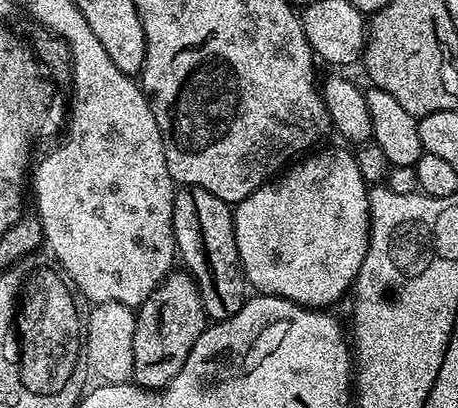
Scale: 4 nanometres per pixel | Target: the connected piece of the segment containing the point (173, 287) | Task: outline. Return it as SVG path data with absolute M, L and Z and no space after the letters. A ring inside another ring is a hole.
M179 268L167 275L163 283L137 308L133 332L133 381L144 390L159 390L167 386L181 364L189 360L193 344L207 329L209 319L201 292L186 269Z

